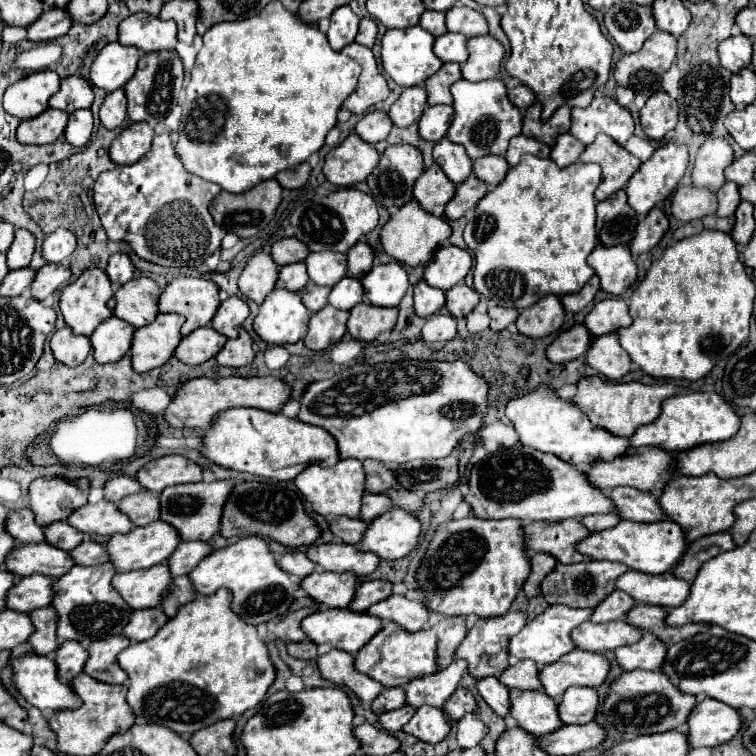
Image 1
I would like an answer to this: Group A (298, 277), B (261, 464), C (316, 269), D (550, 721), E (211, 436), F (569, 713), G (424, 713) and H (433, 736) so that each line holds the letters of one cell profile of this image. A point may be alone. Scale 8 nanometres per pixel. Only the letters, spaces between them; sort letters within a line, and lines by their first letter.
A
B E
C
D
F
G H

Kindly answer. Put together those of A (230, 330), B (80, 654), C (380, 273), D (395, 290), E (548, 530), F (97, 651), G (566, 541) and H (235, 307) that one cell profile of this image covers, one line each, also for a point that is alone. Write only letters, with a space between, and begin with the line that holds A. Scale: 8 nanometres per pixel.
A H
B
C D
E G
F

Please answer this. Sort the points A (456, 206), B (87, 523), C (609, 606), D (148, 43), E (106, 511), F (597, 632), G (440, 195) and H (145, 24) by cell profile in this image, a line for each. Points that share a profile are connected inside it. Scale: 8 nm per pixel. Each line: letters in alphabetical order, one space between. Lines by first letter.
A
B E
C
D H
F
G

